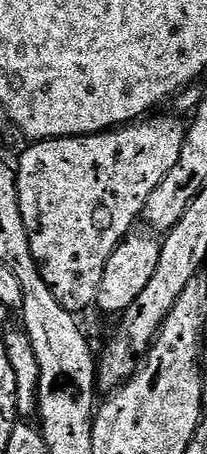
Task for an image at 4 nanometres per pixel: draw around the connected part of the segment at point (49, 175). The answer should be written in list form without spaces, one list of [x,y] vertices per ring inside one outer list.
[[[155,117],[136,120],[113,130],[104,130],[102,134],[82,134],[79,138],[45,138],[28,145],[31,147],[20,156],[19,162],[17,161],[17,188],[21,204],[21,220],[25,220],[25,232],[29,232],[29,248],[33,248],[33,260],[37,260],[45,284],[49,284],[53,296],[57,296],[57,304],[61,304],[61,308],[80,312],[79,310],[92,309],[95,306],[97,288],[101,285],[101,272],[105,268],[105,264],[109,264],[109,256],[113,256],[120,240],[132,233],[134,226],[131,225],[134,224],[135,218],[137,222],[137,219],[142,215],[145,200],[149,200],[153,188],[157,188],[157,184],[161,184],[161,180],[165,180],[169,168],[173,168],[173,164],[177,164],[177,156],[181,152],[183,141],[187,135],[184,123],[179,123],[175,118]]]

